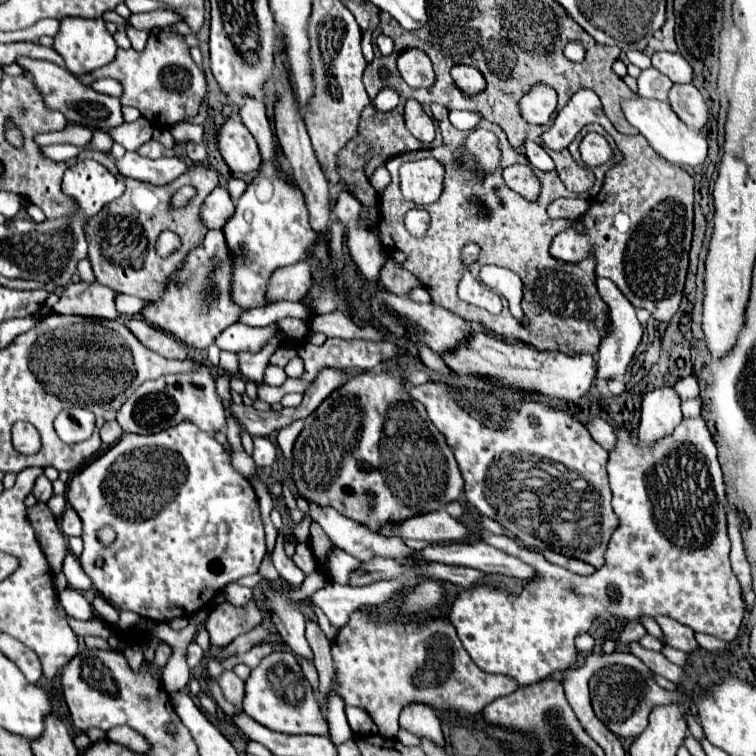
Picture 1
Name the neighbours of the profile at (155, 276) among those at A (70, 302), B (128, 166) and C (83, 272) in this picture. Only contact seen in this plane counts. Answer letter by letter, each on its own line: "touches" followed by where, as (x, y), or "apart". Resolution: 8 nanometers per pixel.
A: touches (107, 284)
B: touches (157, 186)
C: touches (91, 269)

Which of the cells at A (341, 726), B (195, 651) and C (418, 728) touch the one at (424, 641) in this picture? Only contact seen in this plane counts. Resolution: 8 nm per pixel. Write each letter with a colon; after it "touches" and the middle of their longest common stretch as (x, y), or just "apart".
A: touches (338, 695)
B: apart
C: touches (410, 703)

